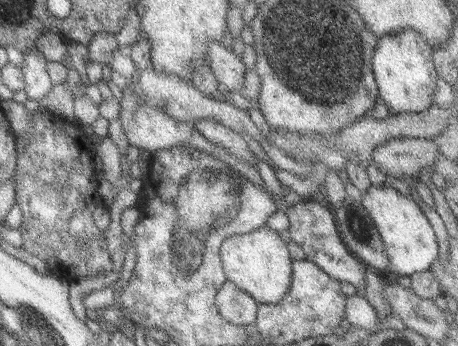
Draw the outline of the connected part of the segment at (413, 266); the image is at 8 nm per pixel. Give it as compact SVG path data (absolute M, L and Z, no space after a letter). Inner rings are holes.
M371 185L361 192L362 208L367 212L372 226L378 232L384 252L386 252L385 277L410 276L429 268L438 257L437 240L433 230L418 204L409 196L402 196L397 190L386 185Z

